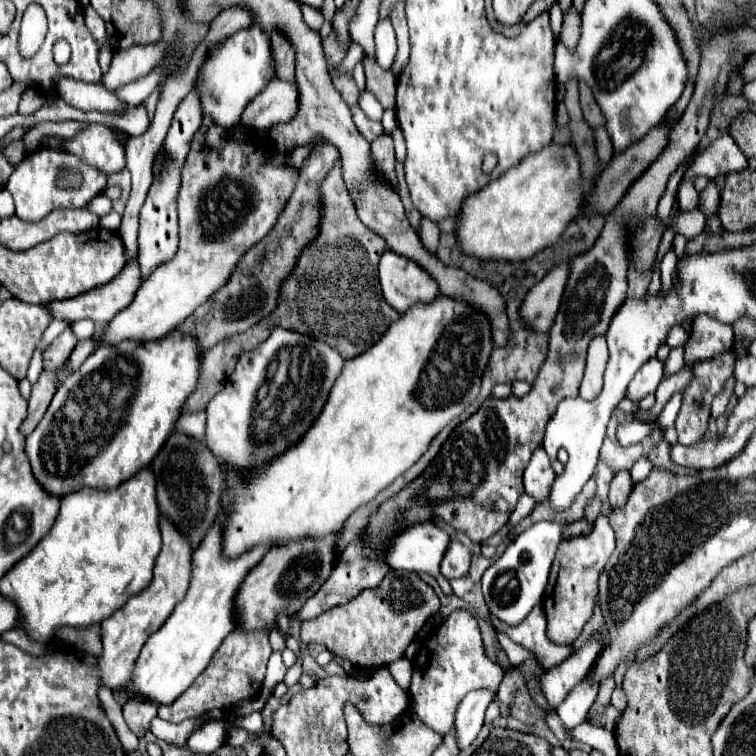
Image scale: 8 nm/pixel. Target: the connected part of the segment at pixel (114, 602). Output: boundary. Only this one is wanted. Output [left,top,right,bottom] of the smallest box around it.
[1,468,161,642]

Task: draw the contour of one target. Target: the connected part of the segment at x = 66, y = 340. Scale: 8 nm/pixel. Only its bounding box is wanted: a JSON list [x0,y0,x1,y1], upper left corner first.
[45,328,79,370]

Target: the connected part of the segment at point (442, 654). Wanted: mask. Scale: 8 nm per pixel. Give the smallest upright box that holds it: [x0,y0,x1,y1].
[409,610,503,736]

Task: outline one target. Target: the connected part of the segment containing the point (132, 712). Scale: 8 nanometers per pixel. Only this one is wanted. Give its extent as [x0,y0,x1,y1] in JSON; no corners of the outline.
[123,698,159,732]

